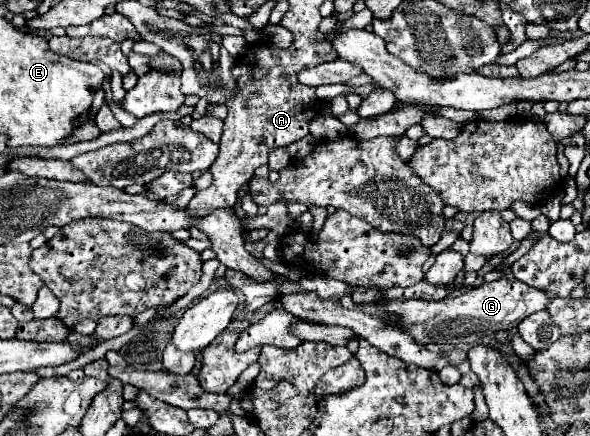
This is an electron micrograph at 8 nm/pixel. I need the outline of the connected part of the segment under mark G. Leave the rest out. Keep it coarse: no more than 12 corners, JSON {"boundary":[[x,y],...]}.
{"boundary":[[498,279],[442,301],[388,301],[420,343],[464,347],[544,309]]}

